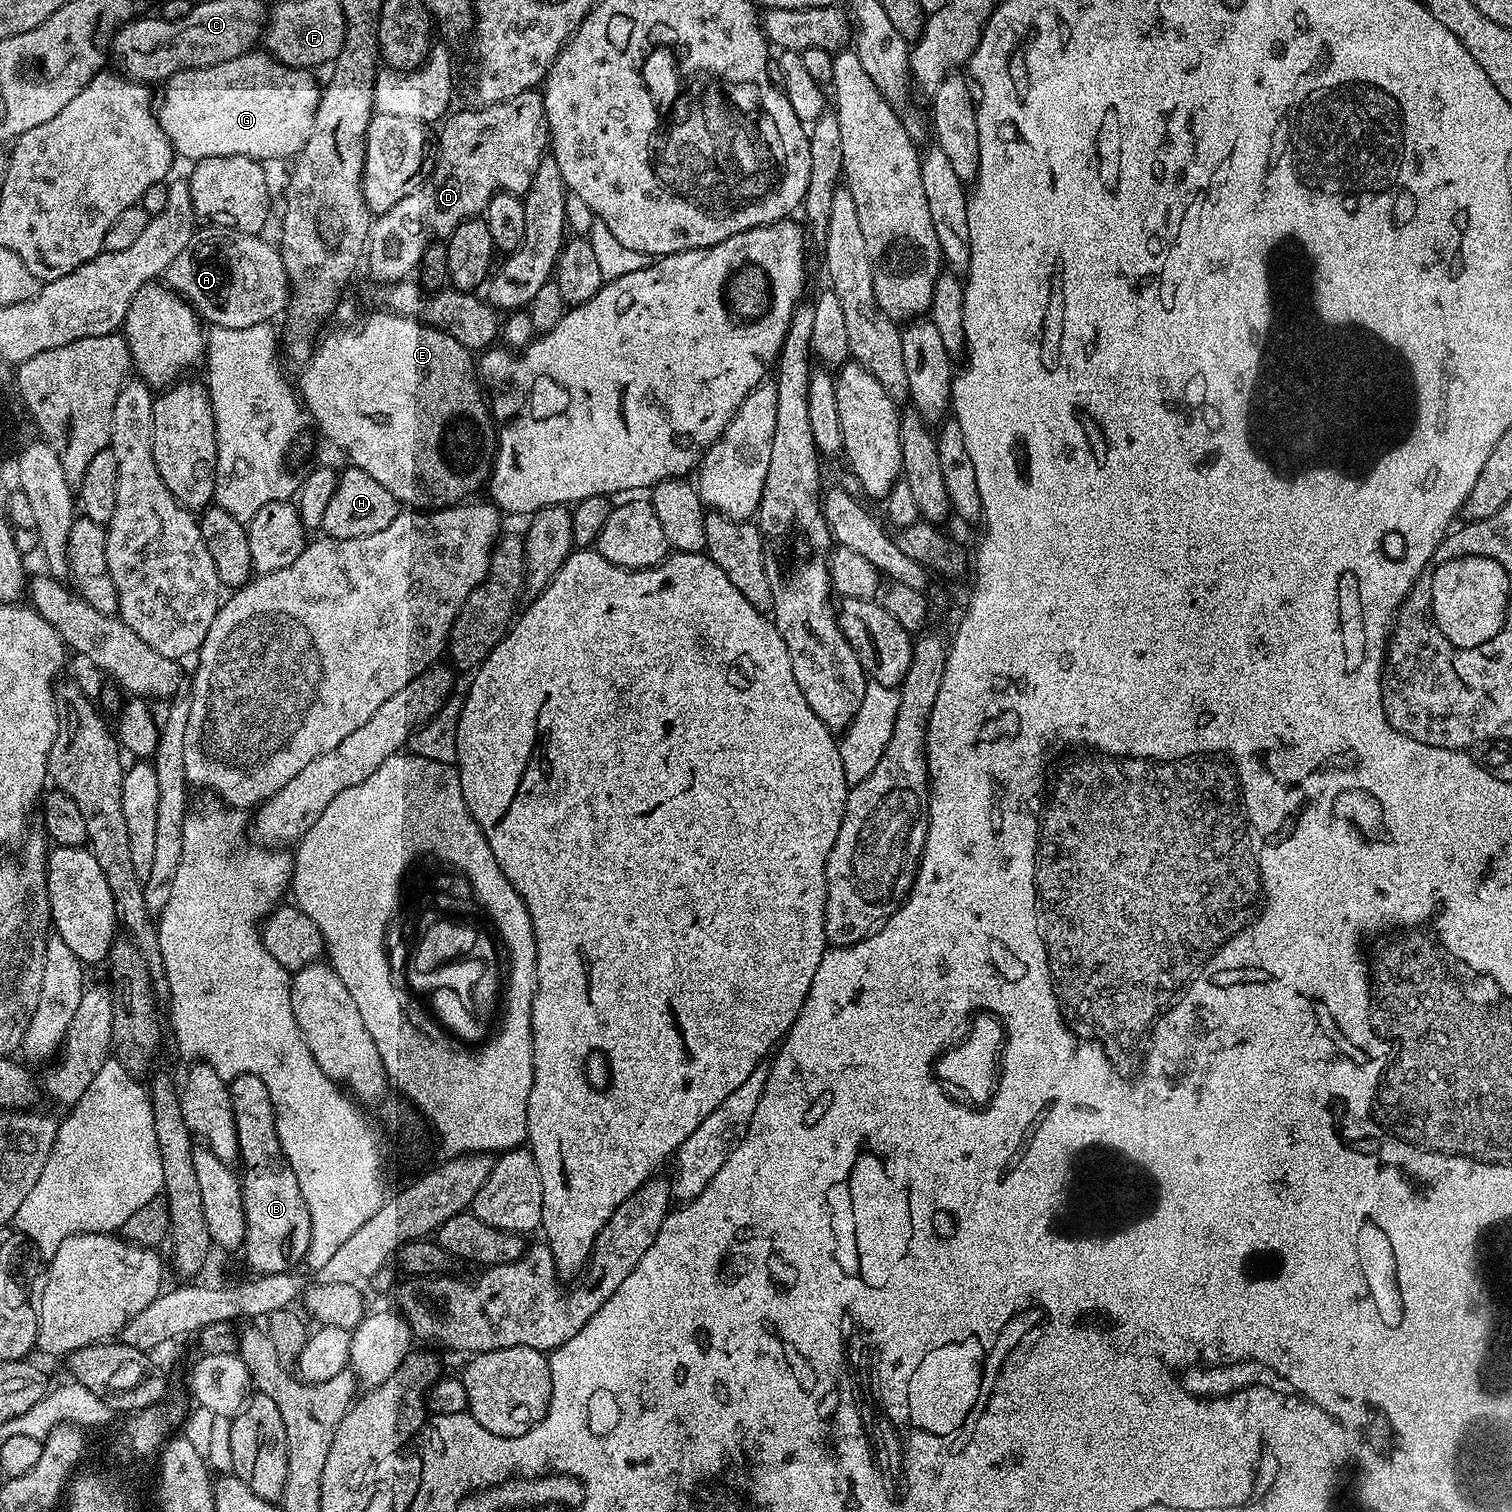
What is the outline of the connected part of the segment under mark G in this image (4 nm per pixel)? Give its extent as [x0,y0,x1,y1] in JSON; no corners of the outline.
[154,50,321,162]

